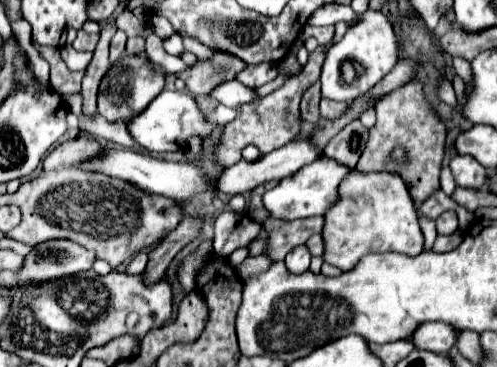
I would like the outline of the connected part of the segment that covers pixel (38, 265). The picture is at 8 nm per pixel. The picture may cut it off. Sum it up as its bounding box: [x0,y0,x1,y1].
[18,240,94,282]

